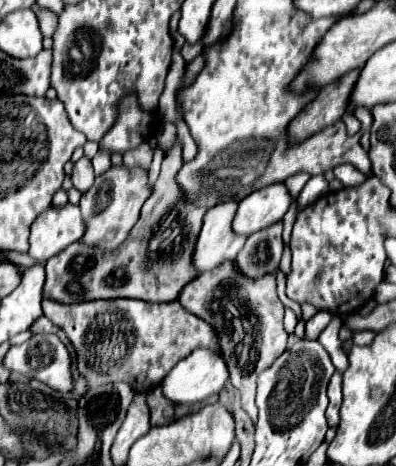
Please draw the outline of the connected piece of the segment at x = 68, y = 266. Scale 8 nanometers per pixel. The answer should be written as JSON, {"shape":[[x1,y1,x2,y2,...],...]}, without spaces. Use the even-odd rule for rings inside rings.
{"shape":[[176,142,166,150,160,176,154,184,150,200,144,204,136,228,132,228,128,240,114,252,92,248,84,242,70,244,60,256,46,262,44,296,62,304,76,304,100,298,136,298,146,302,174,302,182,288,192,282,198,272,192,266,192,254,202,228,206,208,194,206,186,200,182,188,176,182,176,174,182,168,182,142]]}

